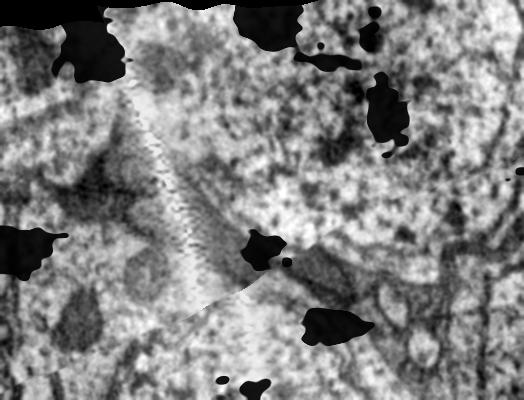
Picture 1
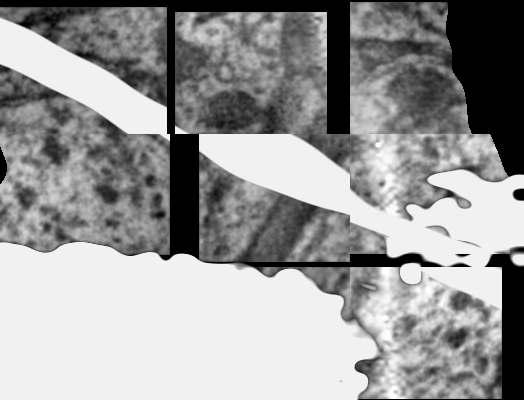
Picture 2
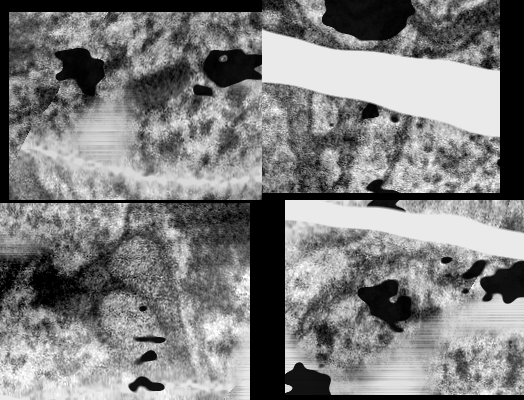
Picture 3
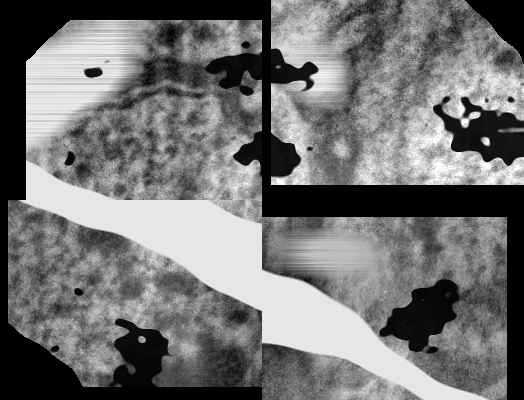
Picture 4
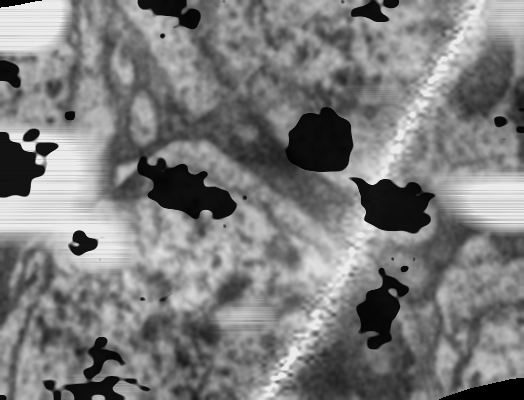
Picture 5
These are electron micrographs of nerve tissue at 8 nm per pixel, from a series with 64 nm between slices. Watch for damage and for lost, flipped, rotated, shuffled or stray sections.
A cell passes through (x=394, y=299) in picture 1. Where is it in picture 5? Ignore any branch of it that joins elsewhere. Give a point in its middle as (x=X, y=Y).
(x=143, y=125)

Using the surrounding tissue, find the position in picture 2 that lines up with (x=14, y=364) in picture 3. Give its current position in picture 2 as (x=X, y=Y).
(x=202, y=27)

